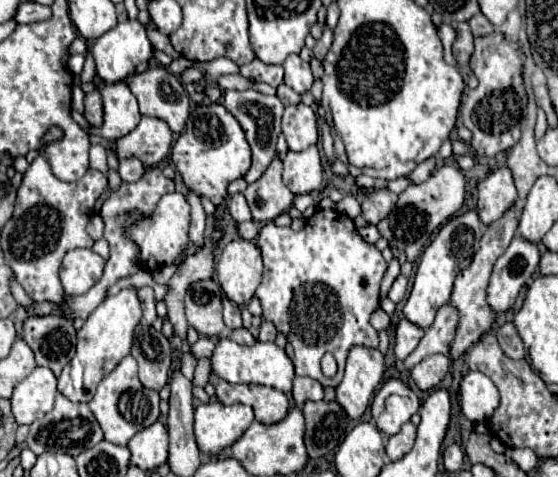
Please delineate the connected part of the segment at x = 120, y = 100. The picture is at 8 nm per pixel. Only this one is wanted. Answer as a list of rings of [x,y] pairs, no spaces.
[[[113,83],[113,85],[101,85],[103,95],[103,125],[99,127],[90,126],[82,114],[72,110],[73,120],[78,123],[89,135],[97,135],[103,139],[119,139],[133,131],[141,119],[137,99],[129,91],[127,83]]]

